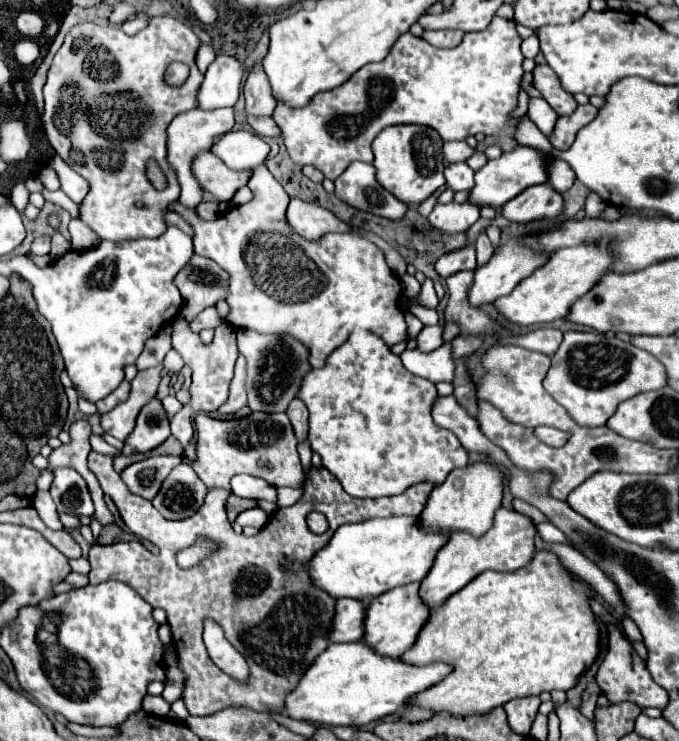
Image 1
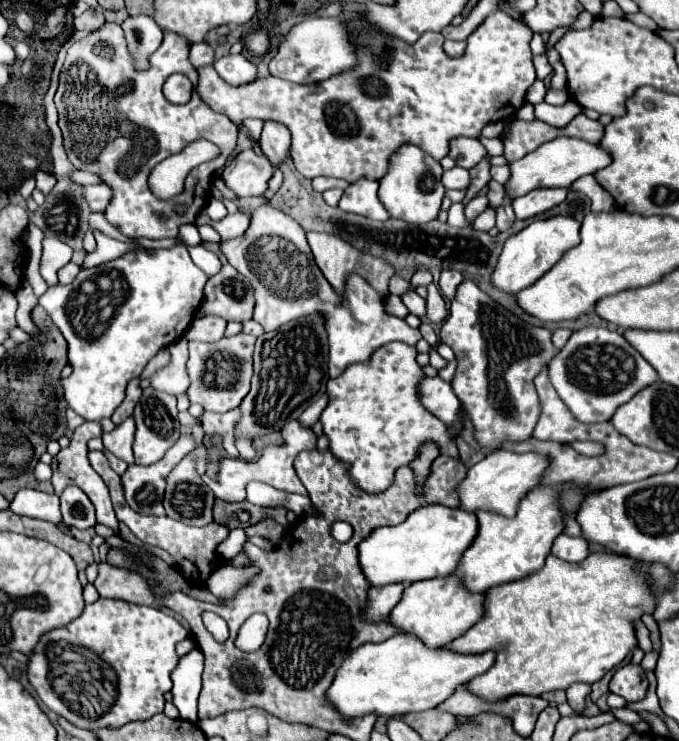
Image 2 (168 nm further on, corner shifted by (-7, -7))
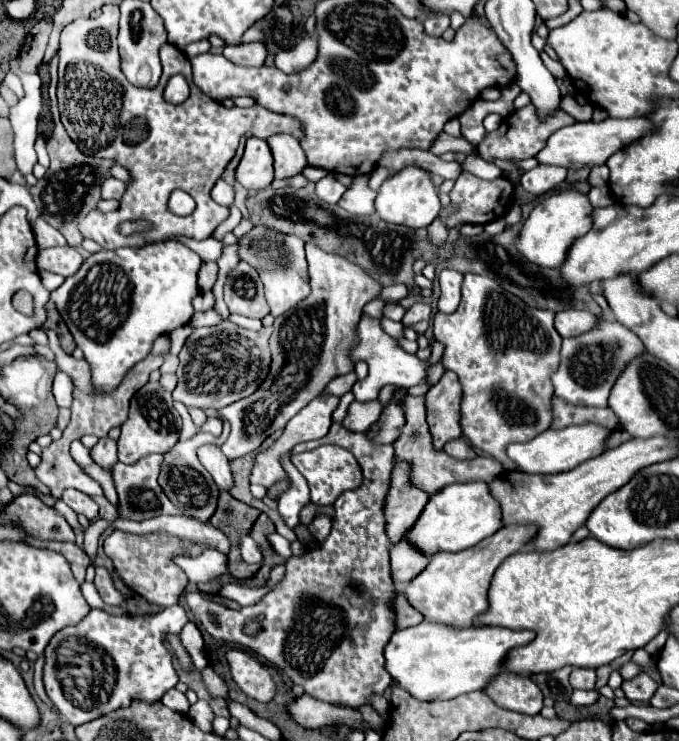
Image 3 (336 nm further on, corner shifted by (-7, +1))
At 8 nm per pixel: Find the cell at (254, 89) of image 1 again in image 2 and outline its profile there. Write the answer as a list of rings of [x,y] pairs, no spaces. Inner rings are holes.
[[[265,121],[265,127],[263,127],[263,133],[261,133],[259,145],[261,145],[261,151],[267,155],[267,159],[271,161],[273,167],[281,167],[291,157],[289,155],[291,133],[281,123]]]

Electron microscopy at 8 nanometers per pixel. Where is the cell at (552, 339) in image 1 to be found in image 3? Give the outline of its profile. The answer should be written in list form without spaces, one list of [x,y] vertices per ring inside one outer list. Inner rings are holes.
[[[567,309],[559,311],[555,315],[555,329],[559,331],[561,337],[575,337],[577,333],[583,333],[595,325],[599,317],[587,313],[587,311],[577,311],[577,309]]]

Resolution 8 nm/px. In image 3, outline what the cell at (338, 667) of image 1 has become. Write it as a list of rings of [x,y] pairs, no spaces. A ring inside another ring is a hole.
[[[419,623],[413,627],[397,629],[389,643],[385,645],[385,671],[391,675],[393,683],[411,697],[419,701],[437,701],[437,699],[453,699],[469,691],[479,691],[495,673],[503,669],[503,659],[509,649],[525,645],[533,639],[531,631],[511,631],[505,627],[467,627],[467,629],[453,629],[453,627],[443,627],[437,623]]]

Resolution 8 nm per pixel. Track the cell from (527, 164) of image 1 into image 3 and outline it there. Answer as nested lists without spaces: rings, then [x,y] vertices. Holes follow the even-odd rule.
[[[635,117],[635,119],[605,119],[601,123],[587,121],[587,123],[575,123],[563,129],[557,129],[545,143],[545,147],[535,155],[539,165],[555,165],[565,169],[583,169],[583,167],[597,167],[603,165],[613,153],[617,153],[621,147],[629,145],[631,141],[651,133],[653,125],[647,117]]]

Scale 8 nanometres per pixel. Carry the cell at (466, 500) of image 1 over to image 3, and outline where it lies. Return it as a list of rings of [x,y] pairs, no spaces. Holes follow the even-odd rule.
[[[577,425],[577,427],[565,427],[559,431],[543,431],[535,439],[527,443],[511,443],[507,445],[507,457],[513,463],[515,471],[521,473],[541,473],[541,475],[553,475],[553,473],[563,473],[571,471],[579,463],[597,457],[603,453],[603,439],[611,433],[609,429],[603,429],[601,425]]]

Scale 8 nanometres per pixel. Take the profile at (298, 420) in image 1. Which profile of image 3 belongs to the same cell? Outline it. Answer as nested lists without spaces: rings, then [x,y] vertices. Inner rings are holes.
[[[351,371],[351,373],[347,373],[347,375],[335,377],[321,393],[323,393],[323,395],[335,395],[335,397],[341,397],[341,395],[345,395],[347,391],[351,391],[351,387],[353,387],[355,381],[357,381],[357,377],[355,377],[355,373]]]

